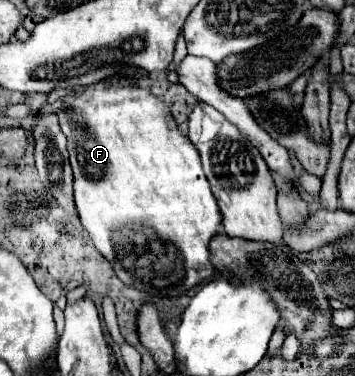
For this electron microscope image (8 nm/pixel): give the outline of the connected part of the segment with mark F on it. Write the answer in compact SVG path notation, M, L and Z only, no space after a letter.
M116 77L116 85L112 85L110 79L104 79L94 85L88 85L78 95L66 95L66 97L58 99L56 103L52 103L52 111L58 113L62 133L68 137L68 153L70 153L70 163L74 169L74 201L76 201L76 209L80 213L80 221L82 221L84 229L90 233L96 249L102 255L106 255L106 259L112 263L118 279L134 285L140 291L148 291L152 297L176 297L176 295L186 293L188 289L196 287L202 279L204 281L210 279L214 273L214 267L208 261L208 243L220 231L222 215L220 215L216 199L210 191L210 183L202 171L200 153L192 145L192 141L186 135L182 135L182 131L178 129L178 123L174 121L168 103L160 101L148 89L140 89L136 85L126 83L122 77Z

